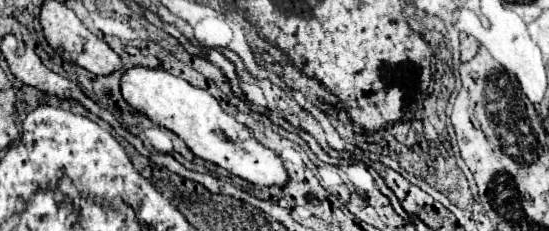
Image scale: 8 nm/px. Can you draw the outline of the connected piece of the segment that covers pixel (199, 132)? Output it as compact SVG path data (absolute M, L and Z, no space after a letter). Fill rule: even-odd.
M134 66L124 72L120 88L124 100L130 106L146 114L154 124L178 134L198 158L214 162L256 186L288 184L288 172L284 168L282 158L274 150L262 146L252 136L252 130L248 126L238 122L234 116L226 114L220 108L218 100L206 90L196 88L186 80L176 78L164 70L150 70L140 66Z

